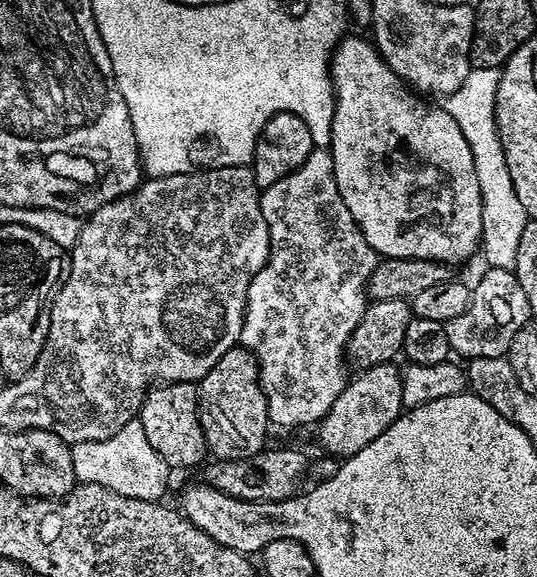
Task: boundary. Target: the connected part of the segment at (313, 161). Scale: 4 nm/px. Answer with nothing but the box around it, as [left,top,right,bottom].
[241,149,380,427]

